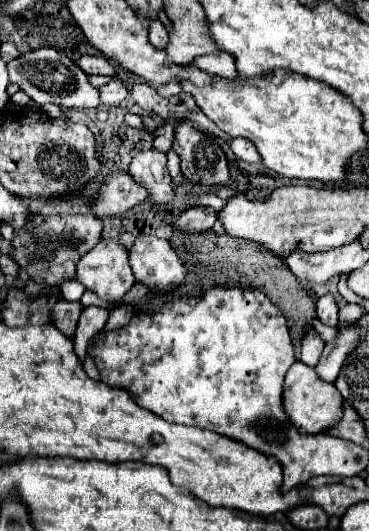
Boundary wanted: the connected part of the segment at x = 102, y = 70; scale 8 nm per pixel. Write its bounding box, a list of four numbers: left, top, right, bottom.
[77,56,115,76]

